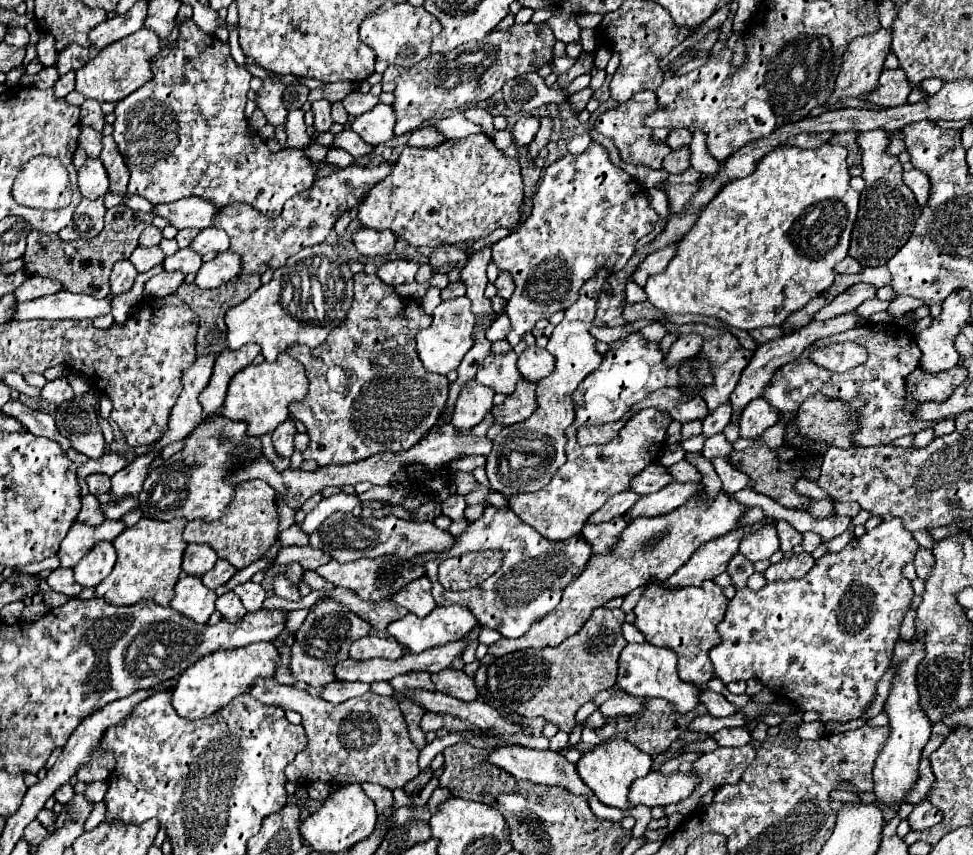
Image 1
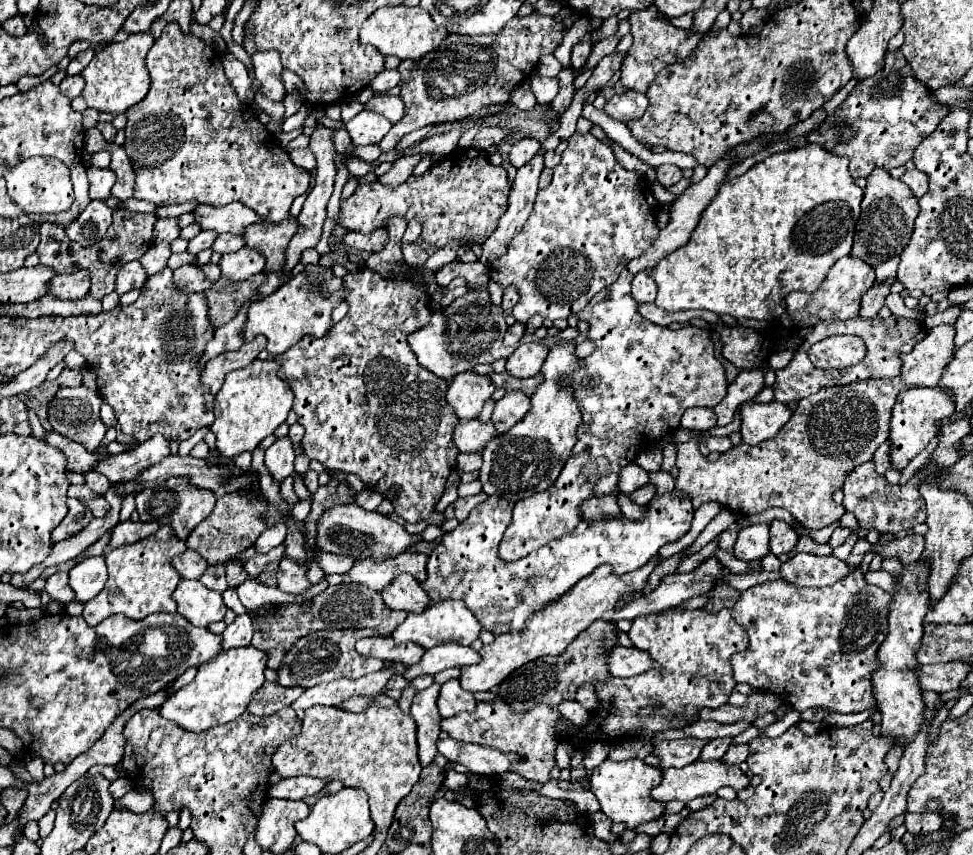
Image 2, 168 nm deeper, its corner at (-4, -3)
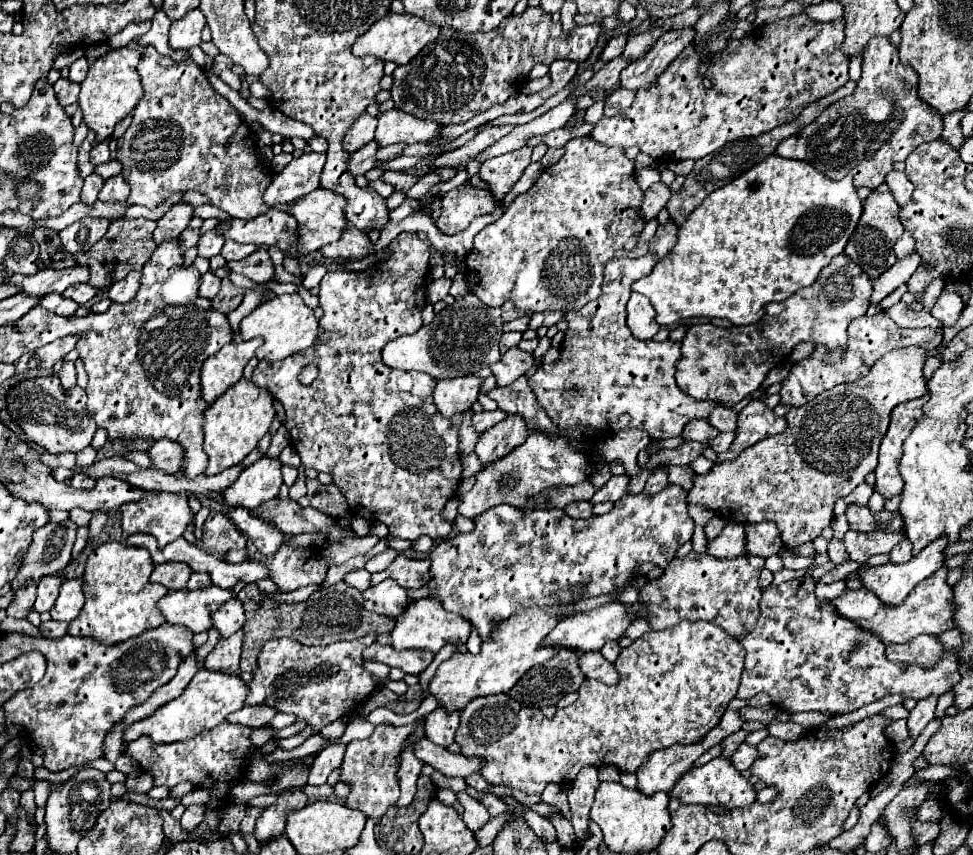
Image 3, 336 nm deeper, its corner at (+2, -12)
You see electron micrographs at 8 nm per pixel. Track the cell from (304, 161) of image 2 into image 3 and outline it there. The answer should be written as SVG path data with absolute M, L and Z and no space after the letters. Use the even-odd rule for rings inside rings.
M303 154L301 158L293 158L283 172L279 172L269 188L265 190L265 204L287 204L293 202L319 186L319 176L325 164L325 154Z

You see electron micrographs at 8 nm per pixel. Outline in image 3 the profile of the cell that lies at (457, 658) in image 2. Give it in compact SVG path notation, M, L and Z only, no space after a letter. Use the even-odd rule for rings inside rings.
M365 634L353 642L335 642L327 646L303 646L293 638L271 638L259 652L259 668L253 670L249 696L245 706L267 704L277 712L295 714L317 734L323 726L339 720L343 712L355 710L377 686L387 686L397 696L403 696L405 682L399 680L375 680L363 668L363 651L377 640L377 634Z

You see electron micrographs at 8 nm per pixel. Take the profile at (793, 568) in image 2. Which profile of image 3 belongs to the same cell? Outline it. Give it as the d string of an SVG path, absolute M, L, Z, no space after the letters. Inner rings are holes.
M933 540L933 544L927 544L919 554L915 554L909 562L905 564L885 564L885 566L875 566L875 568L867 568L863 566L857 574L863 580L863 586L869 588L871 592L875 592L885 604L901 604L901 600L905 600L909 596L909 592L925 578L929 578L937 568L943 566L943 548L945 548L945 540Z

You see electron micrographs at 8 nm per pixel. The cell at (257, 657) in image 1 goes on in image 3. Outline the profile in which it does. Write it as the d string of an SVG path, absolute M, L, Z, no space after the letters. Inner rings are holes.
M201 668L197 672L197 676L189 682L189 688L185 688L185 692L179 698L157 708L157 712L153 712L153 716L147 716L145 720L139 720L139 722L131 724L129 728L125 728L125 746L141 736L149 736L151 742L155 742L155 744L189 740L189 738L201 734L203 730L211 730L217 724L225 722L227 714L243 708L247 692L249 692L249 688L239 676Z

